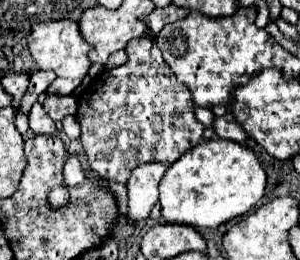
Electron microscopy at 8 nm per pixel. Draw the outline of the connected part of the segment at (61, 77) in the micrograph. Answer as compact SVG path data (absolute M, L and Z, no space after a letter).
M69 19L35 23L33 33L29 35L29 51L31 51L31 57L35 59L35 63L39 65L39 69L57 73L57 81L53 85L55 89L51 87L51 91L55 91L55 93L67 93L67 95L73 93L81 85L83 77L89 73L89 67L91 67L91 61L87 57L89 45L79 33L79 23L69 21Z

